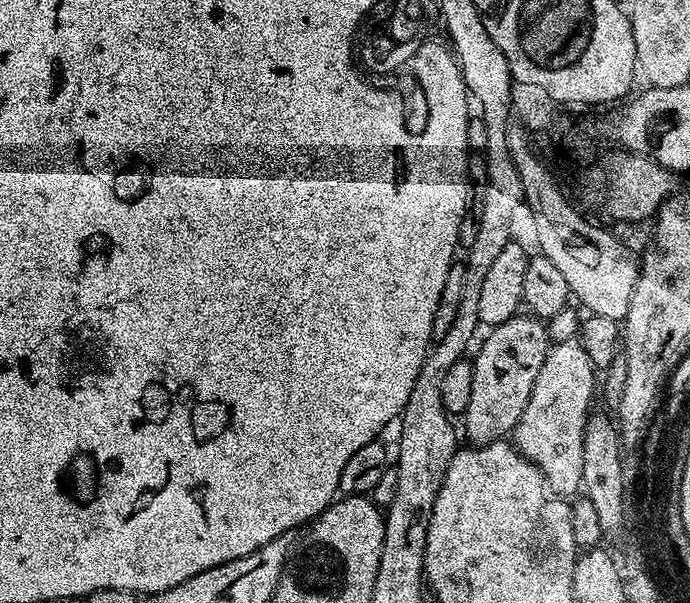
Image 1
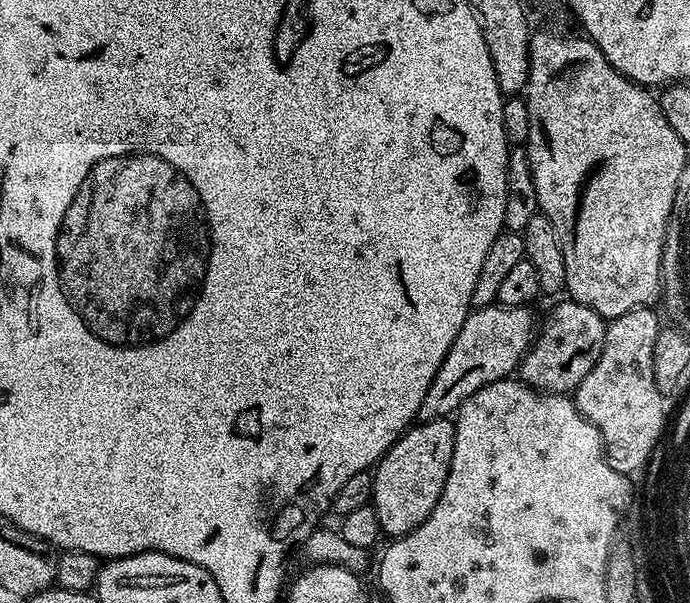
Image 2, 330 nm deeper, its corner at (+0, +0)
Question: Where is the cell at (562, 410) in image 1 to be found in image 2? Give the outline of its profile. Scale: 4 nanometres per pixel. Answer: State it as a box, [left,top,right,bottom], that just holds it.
[574,307,666,474]

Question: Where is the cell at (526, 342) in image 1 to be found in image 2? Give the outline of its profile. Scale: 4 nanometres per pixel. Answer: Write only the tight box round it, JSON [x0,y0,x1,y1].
[518,298,606,394]

